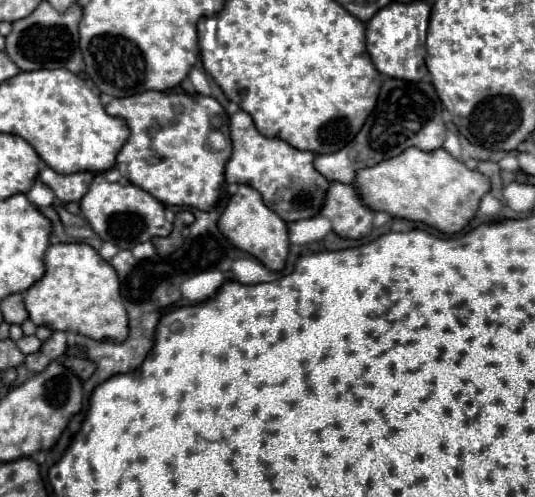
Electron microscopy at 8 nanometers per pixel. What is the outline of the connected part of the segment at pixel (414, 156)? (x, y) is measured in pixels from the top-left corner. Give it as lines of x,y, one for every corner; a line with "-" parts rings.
407,149
399,157
393,157
393,159
381,161
379,165
357,171
357,189
365,205
371,207
373,211
385,211
393,217
421,221
425,225
435,227
441,233
453,235
453,233
459,233
463,227
467,227
469,221
475,217
481,197
491,189
491,181
475,169
467,169
465,163
451,157
451,153
447,153
445,149
435,149
435,151

